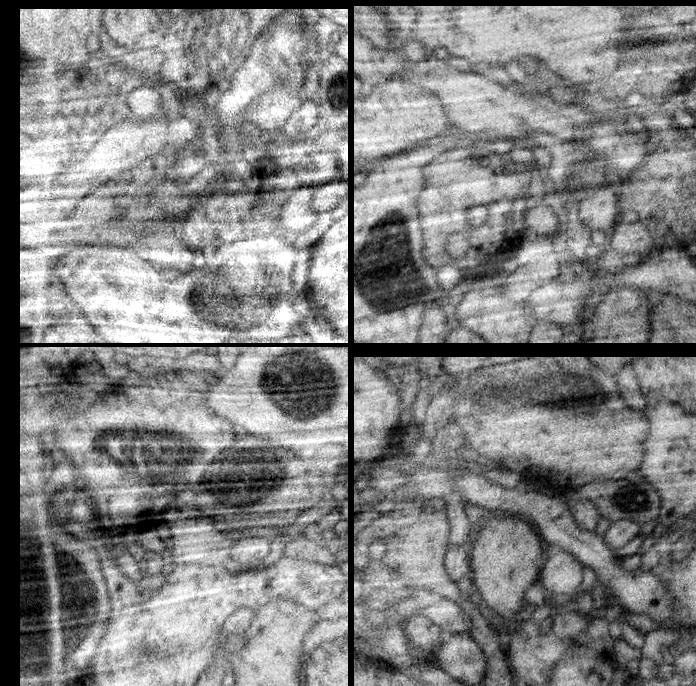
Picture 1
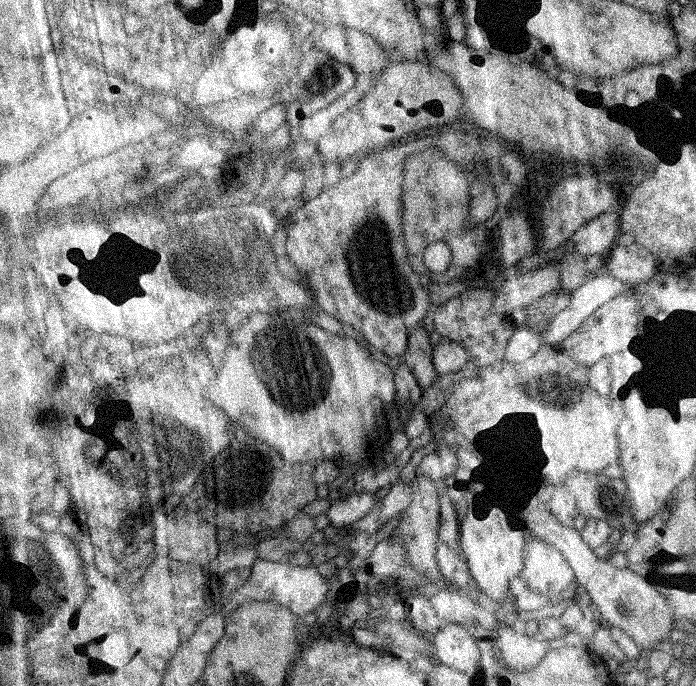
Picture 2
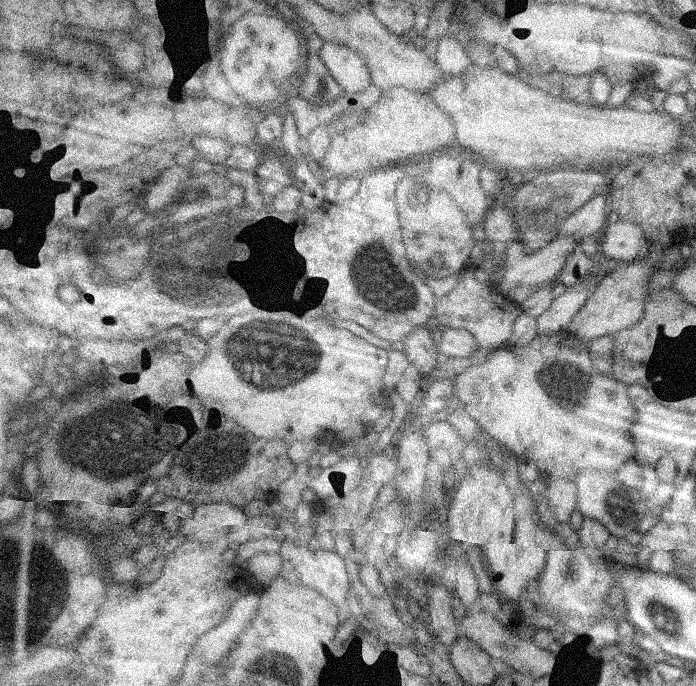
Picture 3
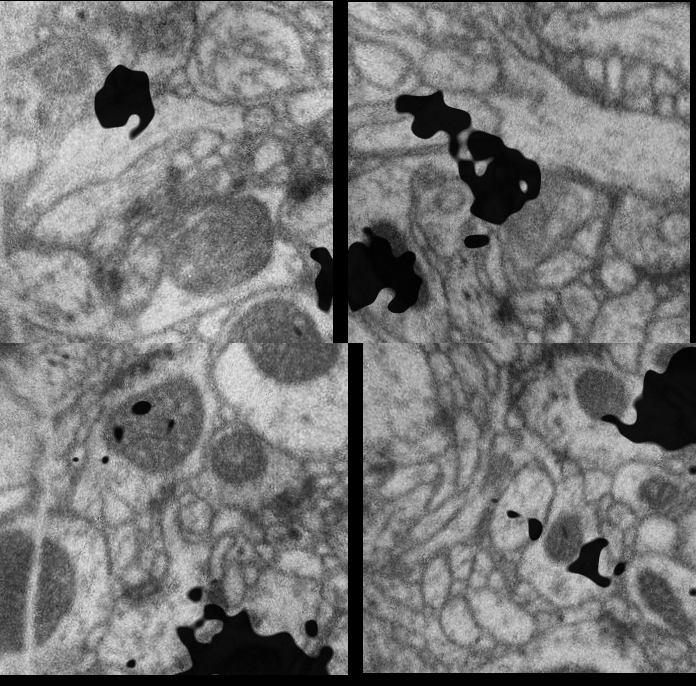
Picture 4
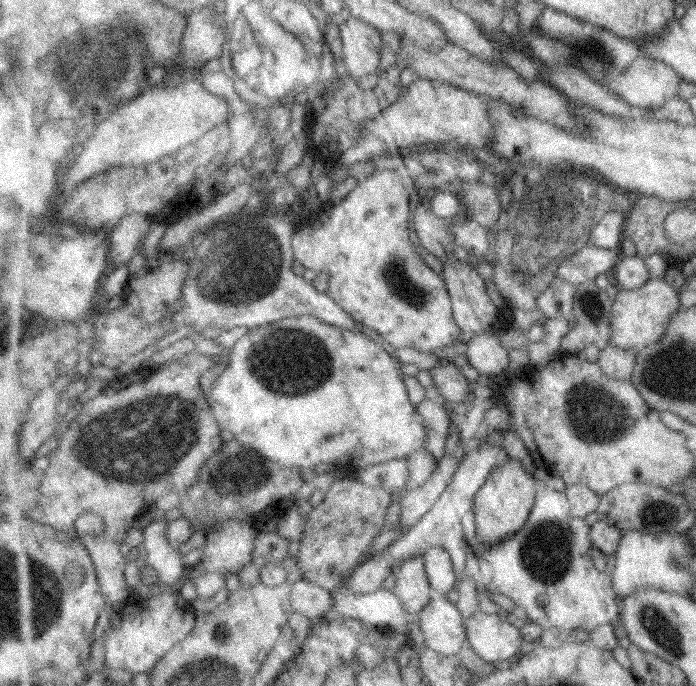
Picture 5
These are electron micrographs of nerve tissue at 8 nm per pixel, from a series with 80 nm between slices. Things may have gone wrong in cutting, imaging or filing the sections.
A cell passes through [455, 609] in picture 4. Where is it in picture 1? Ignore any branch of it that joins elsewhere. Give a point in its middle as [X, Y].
[459, 655]

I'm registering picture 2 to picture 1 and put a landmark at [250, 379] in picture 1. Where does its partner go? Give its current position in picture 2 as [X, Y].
[242, 360]

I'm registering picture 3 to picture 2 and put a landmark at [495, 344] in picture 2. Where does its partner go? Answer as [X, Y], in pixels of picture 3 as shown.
[497, 329]

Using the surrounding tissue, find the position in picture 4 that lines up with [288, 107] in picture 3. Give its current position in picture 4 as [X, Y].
[282, 97]

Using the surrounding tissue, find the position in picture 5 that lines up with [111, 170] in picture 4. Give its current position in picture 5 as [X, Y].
[141, 162]

